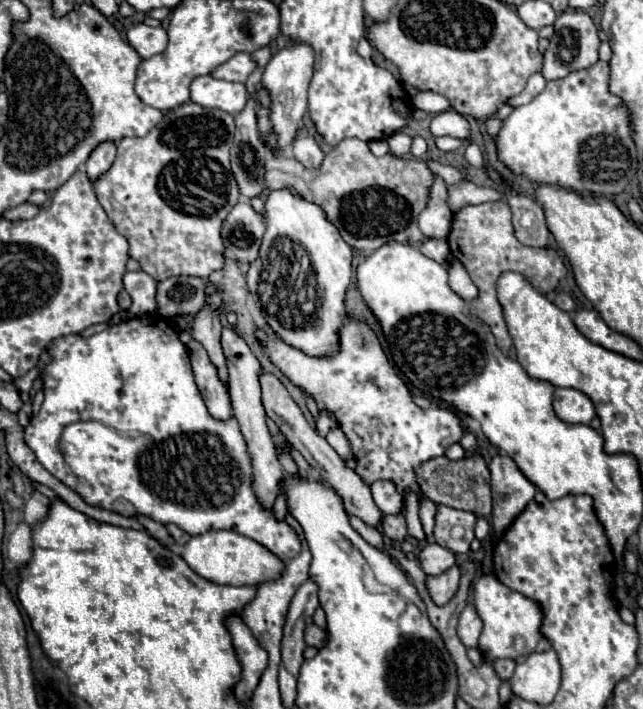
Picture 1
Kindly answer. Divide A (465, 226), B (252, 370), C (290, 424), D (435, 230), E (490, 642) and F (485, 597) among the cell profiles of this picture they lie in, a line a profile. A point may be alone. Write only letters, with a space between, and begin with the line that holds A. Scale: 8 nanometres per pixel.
A
B
C
D
E F

